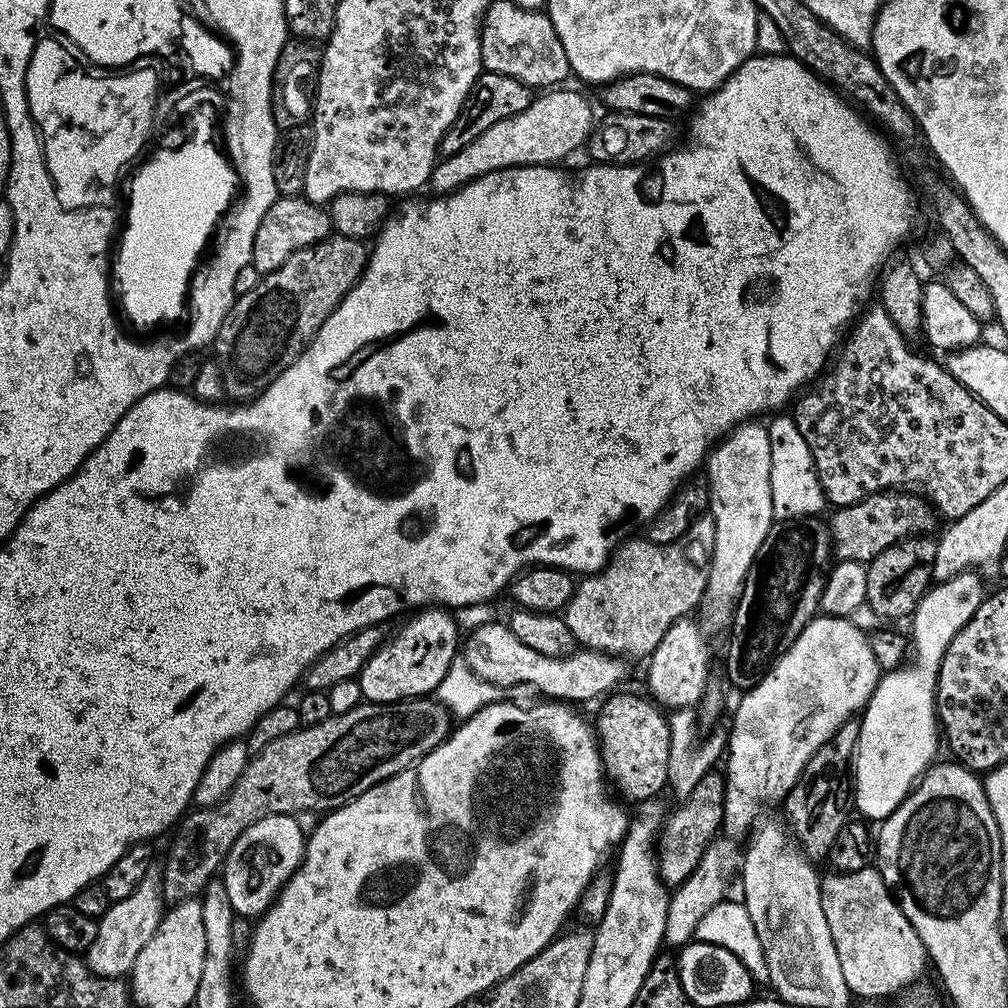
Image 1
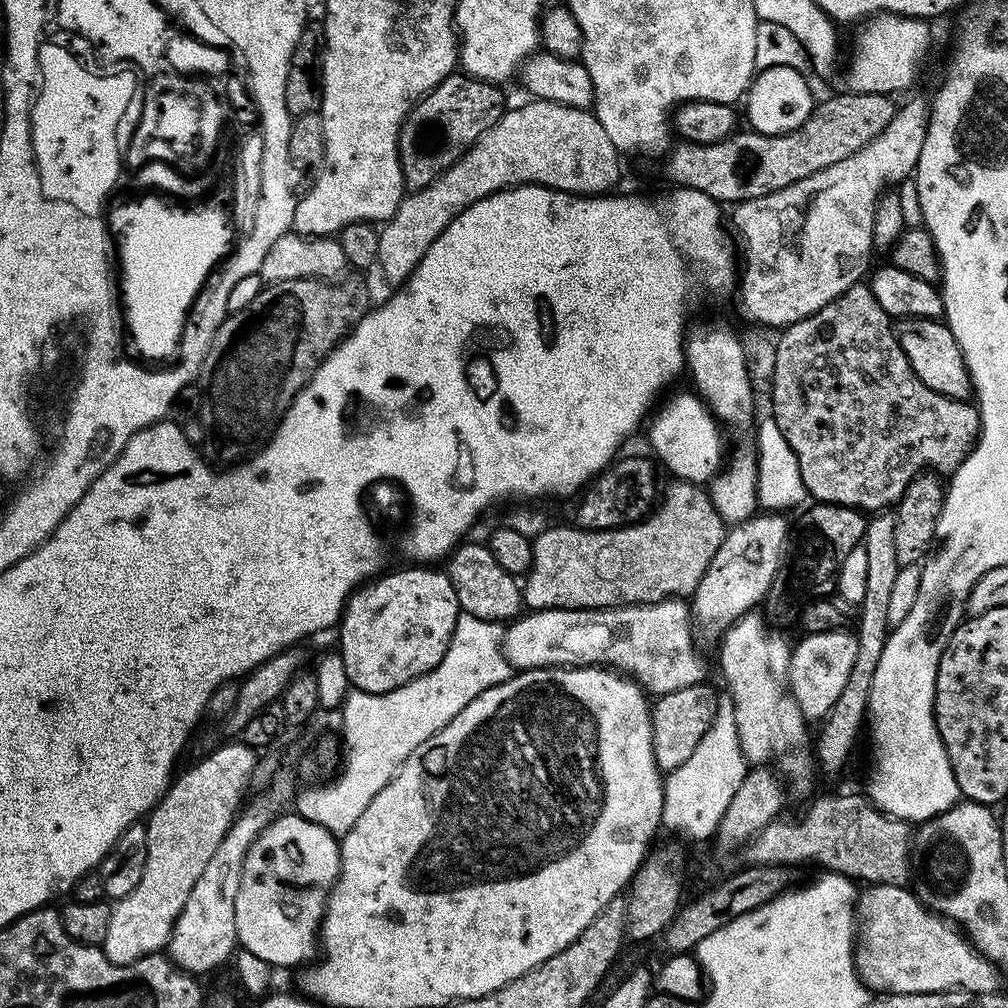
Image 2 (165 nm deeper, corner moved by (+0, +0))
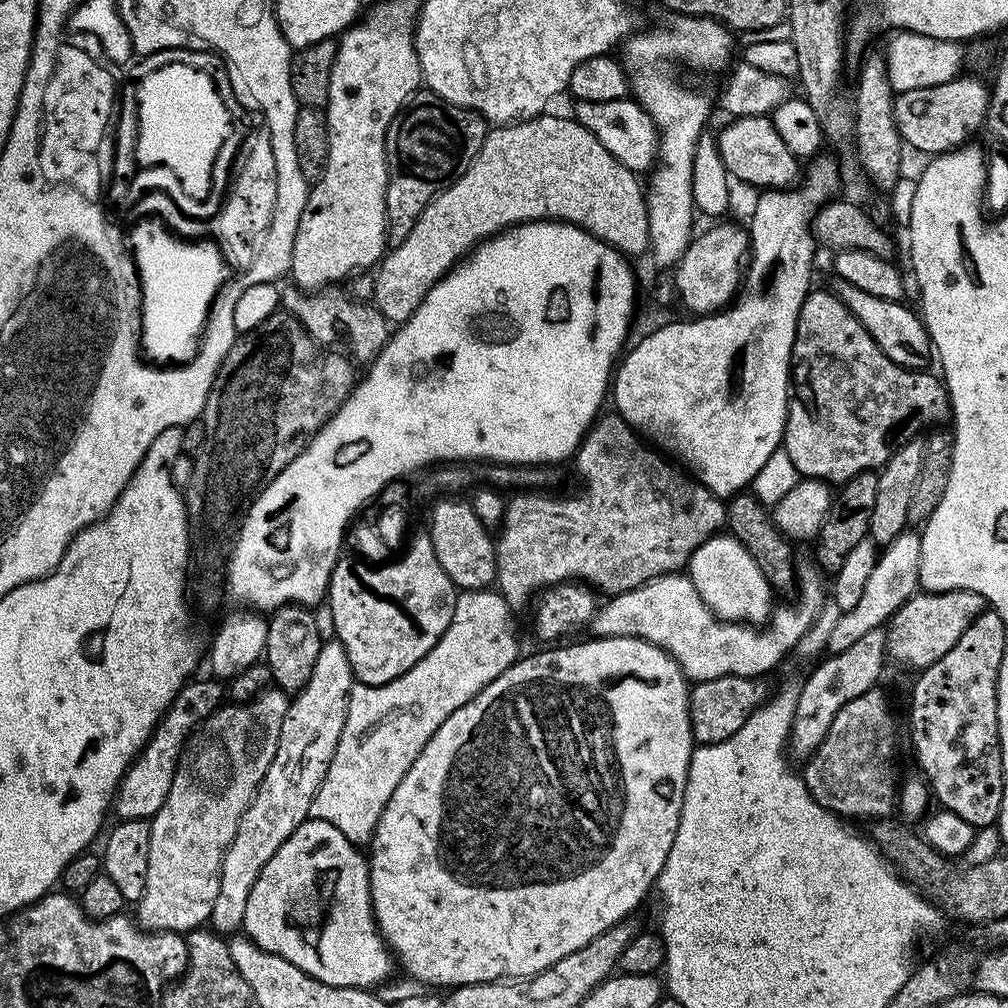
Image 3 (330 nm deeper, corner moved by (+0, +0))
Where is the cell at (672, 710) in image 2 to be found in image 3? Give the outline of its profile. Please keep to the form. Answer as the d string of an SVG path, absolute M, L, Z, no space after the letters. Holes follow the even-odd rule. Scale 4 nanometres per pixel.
M723 676L693 683L688 697L692 738L697 745L717 744L742 730L742 726L762 707L770 689L760 678Z

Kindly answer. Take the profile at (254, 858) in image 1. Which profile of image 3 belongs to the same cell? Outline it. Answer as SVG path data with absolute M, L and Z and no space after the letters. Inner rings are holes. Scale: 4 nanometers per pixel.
M311 818L305 820L298 826L298 830L294 830L294 834L290 834L290 838L286 838L286 842L282 842L282 846L278 846L278 850L274 850L274 858L270 858L270 862L266 862L266 866L262 866L262 870L256 876L254 886L250 890L250 899L246 901L243 931L248 939L253 940L262 950L266 950L270 954L278 954L282 958L286 958L286 962L294 962L294 966L298 966L298 970L318 978L318 982L326 982L335 988L367 988L372 990L377 987L375 984L382 983L381 985L383 985L389 979L387 976L392 972L392 964L394 968L394 957L388 945L385 944L383 936L380 935L380 928L376 924L376 913L372 910L372 887L368 877L368 860L365 853L363 856L360 852L363 851L357 845L349 842L346 834L342 834L342 830L330 826L330 822Z

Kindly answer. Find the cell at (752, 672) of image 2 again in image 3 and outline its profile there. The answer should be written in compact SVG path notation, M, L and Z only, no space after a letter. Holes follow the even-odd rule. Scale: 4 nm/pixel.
M717 534L702 542L688 560L686 575L694 590L698 590L702 602L706 602L708 609L720 620L730 624L767 625L774 611L774 589L766 582L762 570L758 570L758 562L754 562L750 550L746 550L737 536Z

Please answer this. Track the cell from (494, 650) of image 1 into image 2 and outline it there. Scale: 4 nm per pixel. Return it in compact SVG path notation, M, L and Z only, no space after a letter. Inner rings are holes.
M683 599L625 604L623 608L542 608L527 614L511 621L502 632L504 656L513 669L603 666L635 680L653 697L705 679L704 660L692 645L690 608Z

